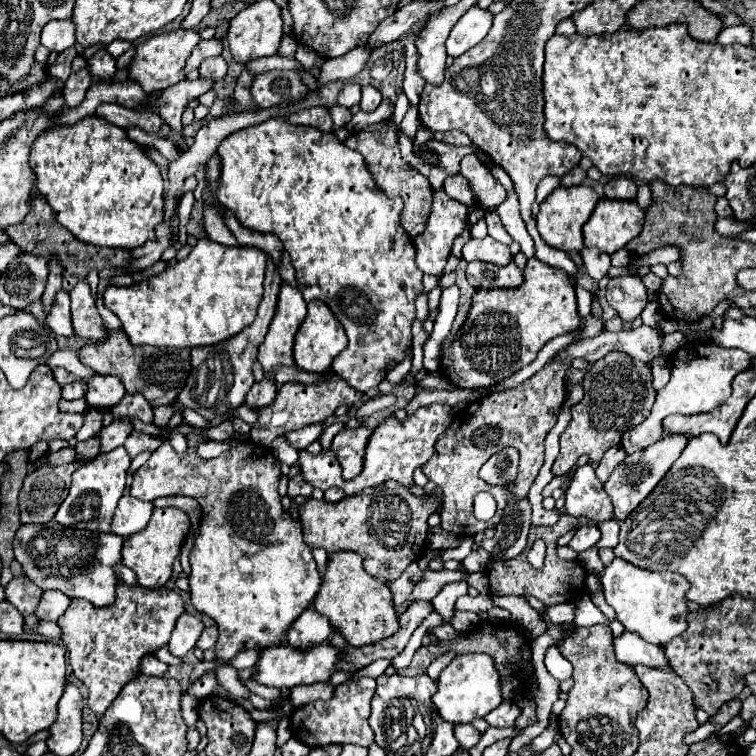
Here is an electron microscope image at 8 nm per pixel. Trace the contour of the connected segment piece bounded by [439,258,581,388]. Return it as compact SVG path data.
M529 258L525 270L525 280L519 288L509 290L477 290L473 296L473 308L469 312L467 322L463 324L461 334L453 340L453 346L443 352L441 358L441 374L445 374L451 384L459 388L483 388L493 386L501 382L503 378L515 374L523 366L531 364L539 350L553 340L559 334L567 334L575 330L581 322L581 316L577 312L577 300L575 300L575 286L571 282L571 276L563 270L553 272L553 266L547 266L545 262L537 258Z

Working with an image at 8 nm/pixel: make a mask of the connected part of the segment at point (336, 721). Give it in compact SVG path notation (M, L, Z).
M359 678L355 682L345 682L335 686L329 700L315 700L297 708L291 716L291 732L295 738L303 740L307 746L325 746L325 744L359 744L371 746L373 730L369 726L371 700L375 696L375 680Z

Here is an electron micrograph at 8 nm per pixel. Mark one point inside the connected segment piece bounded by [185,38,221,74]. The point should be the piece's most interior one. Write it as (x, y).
(205, 48)

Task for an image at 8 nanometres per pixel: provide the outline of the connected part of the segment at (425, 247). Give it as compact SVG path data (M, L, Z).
M443 190L435 192L433 194L433 208L431 208L431 214L429 214L429 220L427 220L427 228L425 228L423 234L419 234L413 240L413 244L417 248L417 266L425 274L441 276L441 272L447 264L447 258L451 254L453 240L465 230L465 226L467 226L467 206L457 202L457 200L451 200Z

